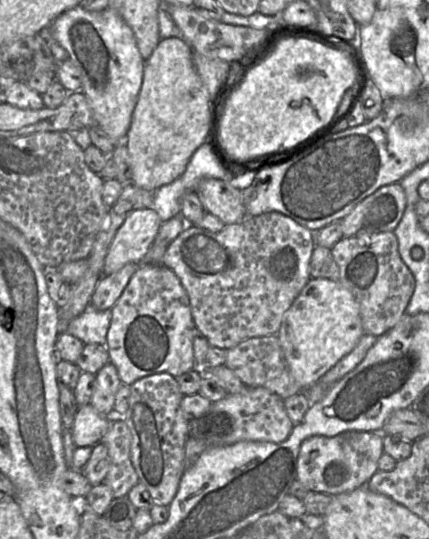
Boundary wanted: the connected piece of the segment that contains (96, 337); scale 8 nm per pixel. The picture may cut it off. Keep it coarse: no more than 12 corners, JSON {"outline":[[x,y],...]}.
{"outline":[[89,304],[66,333],[84,344],[106,345],[111,309]]}

